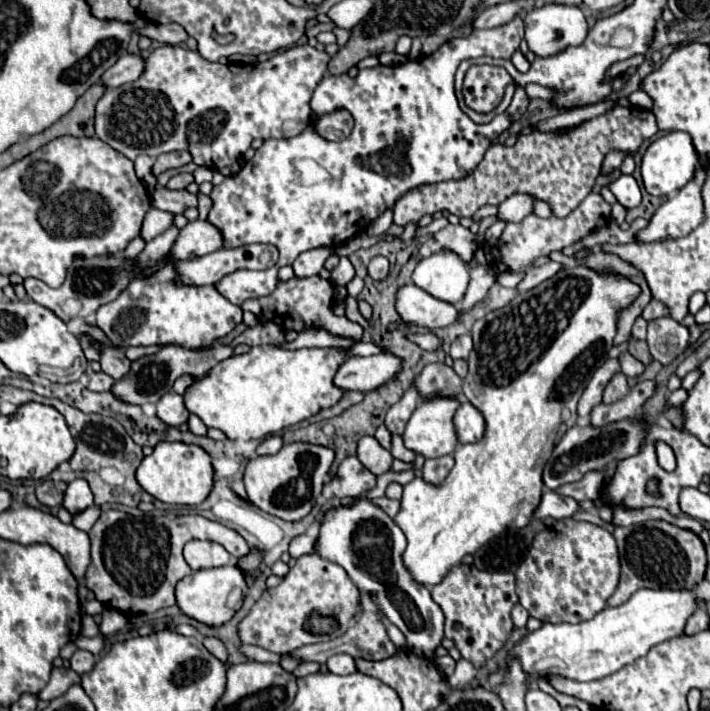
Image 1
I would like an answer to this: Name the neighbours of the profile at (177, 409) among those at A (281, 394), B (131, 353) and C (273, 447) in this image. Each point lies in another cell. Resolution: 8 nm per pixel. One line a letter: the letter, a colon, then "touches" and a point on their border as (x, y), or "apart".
A: touches (184, 405)
B: apart
C: apart

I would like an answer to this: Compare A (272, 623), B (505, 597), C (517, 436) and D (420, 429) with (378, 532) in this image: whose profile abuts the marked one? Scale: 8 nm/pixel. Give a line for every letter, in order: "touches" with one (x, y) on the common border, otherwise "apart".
A: touches (343, 569)
B: touches (440, 609)
C: touches (401, 555)
D: apart

